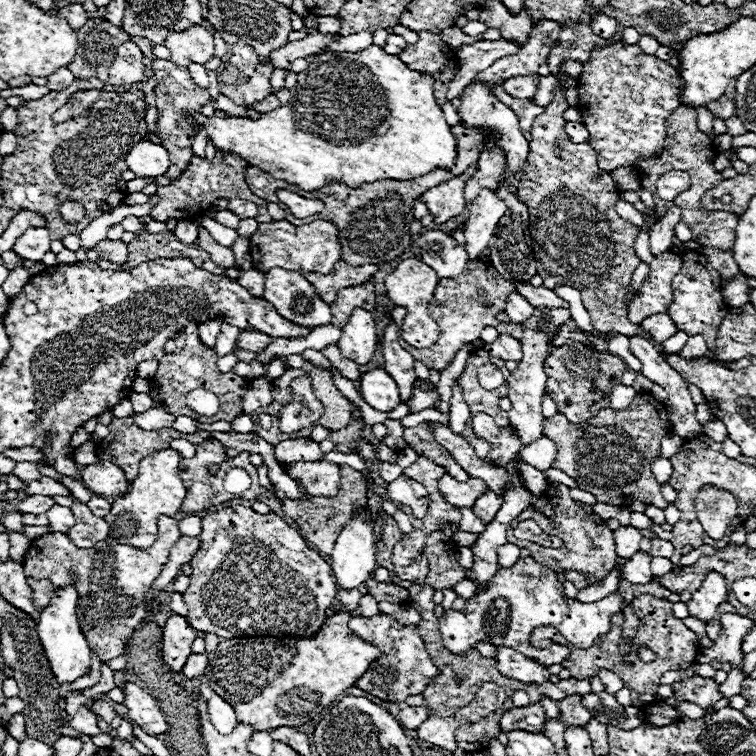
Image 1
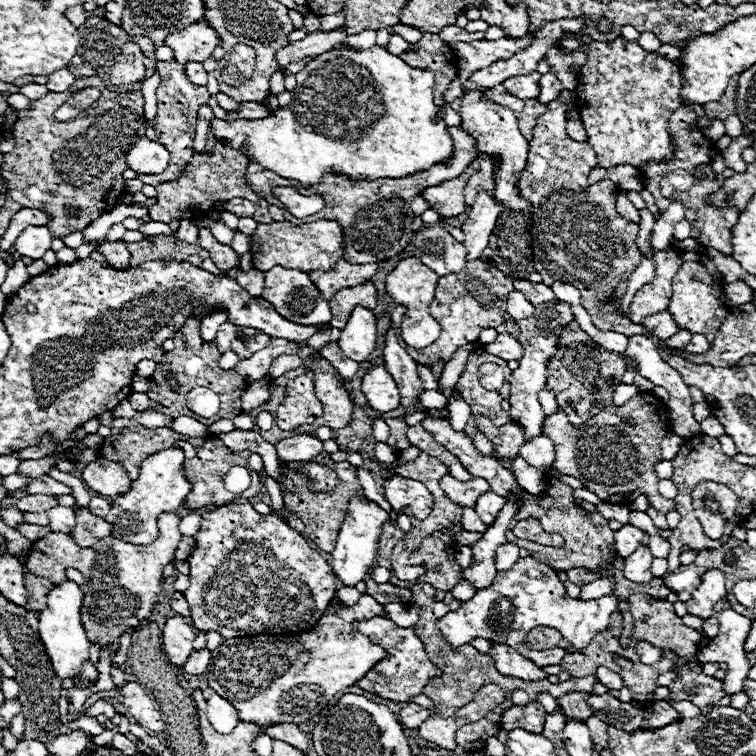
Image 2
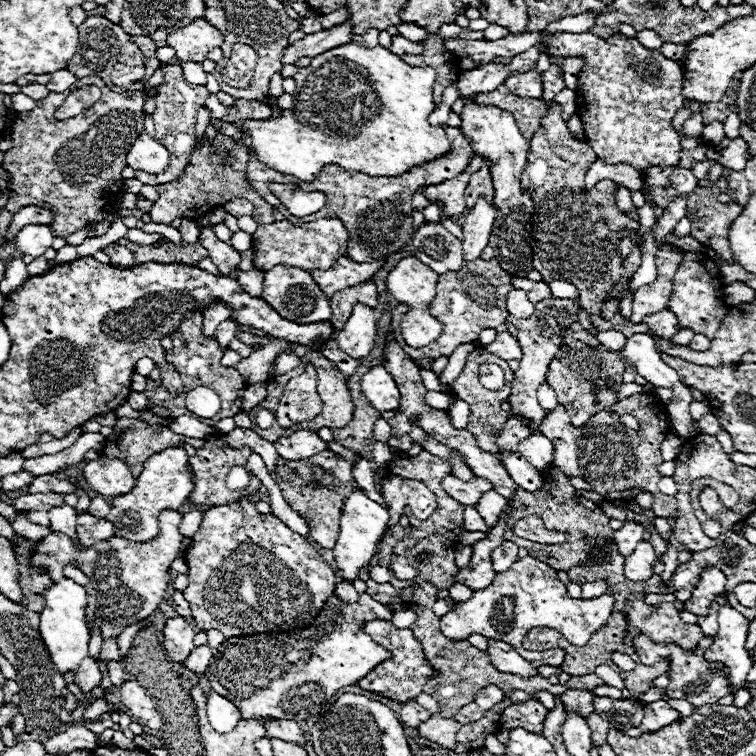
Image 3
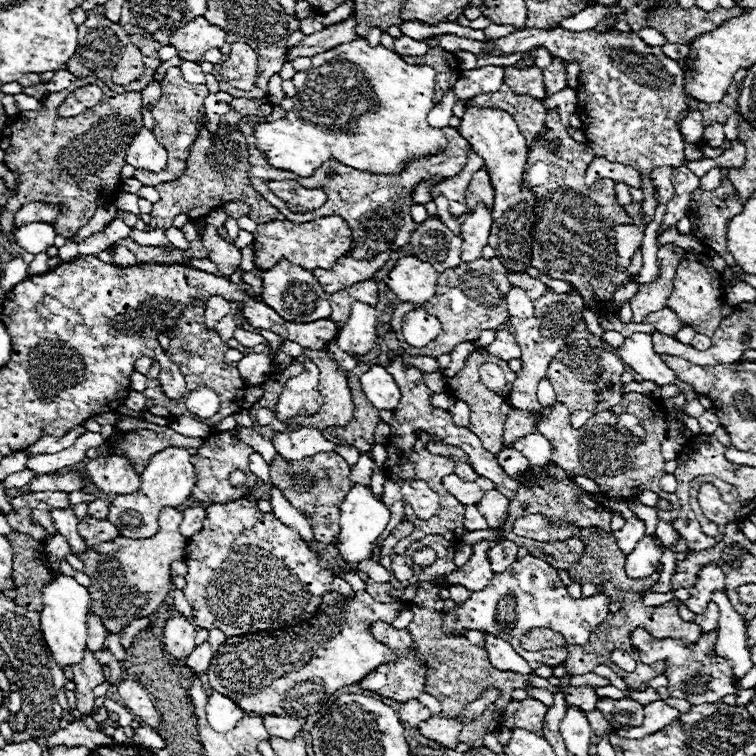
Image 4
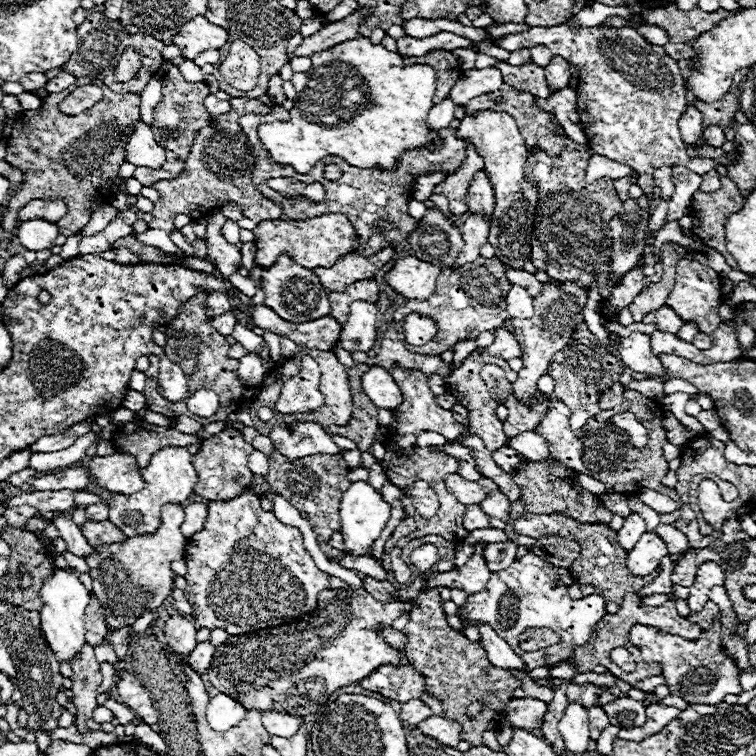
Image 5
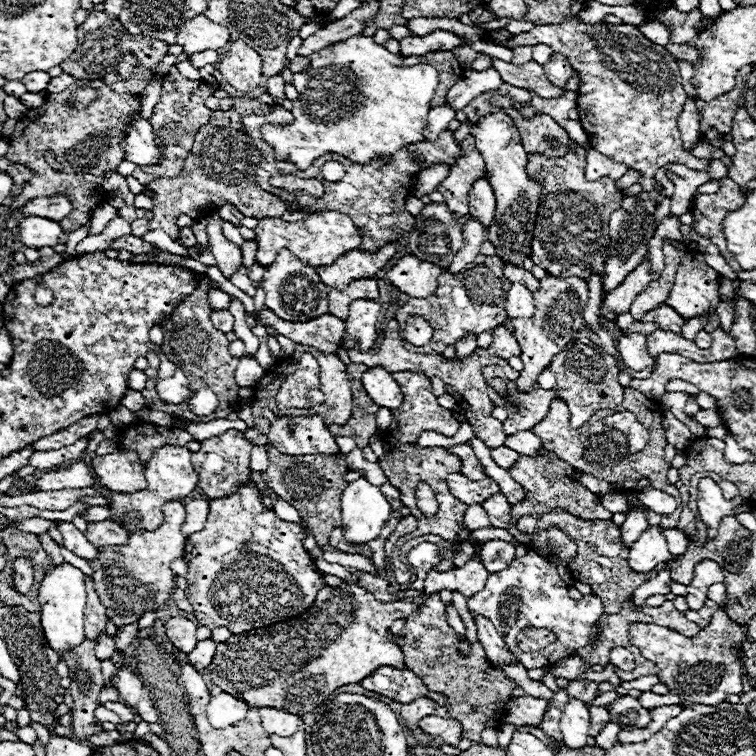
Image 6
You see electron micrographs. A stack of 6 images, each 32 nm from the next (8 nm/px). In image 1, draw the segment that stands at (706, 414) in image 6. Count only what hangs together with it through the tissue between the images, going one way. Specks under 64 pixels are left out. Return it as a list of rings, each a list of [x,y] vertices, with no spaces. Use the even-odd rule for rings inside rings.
[[[720,420],[704,424],[704,430],[706,430],[706,436],[710,436],[712,440],[718,440],[720,444],[724,442],[724,438],[728,438],[728,430],[726,430],[726,426]]]

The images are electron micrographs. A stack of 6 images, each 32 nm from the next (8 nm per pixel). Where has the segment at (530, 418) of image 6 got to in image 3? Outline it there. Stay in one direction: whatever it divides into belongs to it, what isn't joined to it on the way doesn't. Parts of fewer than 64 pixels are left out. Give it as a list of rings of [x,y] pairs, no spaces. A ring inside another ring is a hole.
[[[510,416],[510,420],[504,424],[504,428],[500,430],[500,436],[496,440],[498,454],[502,454],[502,452],[516,452],[520,440],[524,440],[526,436],[528,436],[528,426],[520,418]]]

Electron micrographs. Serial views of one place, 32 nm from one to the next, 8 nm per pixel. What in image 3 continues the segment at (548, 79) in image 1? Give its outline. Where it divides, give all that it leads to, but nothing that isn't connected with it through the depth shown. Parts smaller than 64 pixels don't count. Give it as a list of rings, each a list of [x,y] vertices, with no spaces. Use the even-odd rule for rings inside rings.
[[[550,66],[548,72],[542,74],[542,100],[550,102],[560,90],[564,90],[564,82],[560,78],[560,70],[558,66]]]

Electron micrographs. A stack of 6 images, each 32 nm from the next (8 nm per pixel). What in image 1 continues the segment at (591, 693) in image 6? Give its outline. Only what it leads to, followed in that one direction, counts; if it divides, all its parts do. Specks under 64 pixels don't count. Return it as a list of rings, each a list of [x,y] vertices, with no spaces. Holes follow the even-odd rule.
[[[570,696],[570,698],[560,700],[556,704],[558,710],[560,710],[560,718],[562,718],[564,728],[568,728],[568,726],[582,726],[582,728],[586,728],[588,720],[592,718],[590,712],[580,704],[580,698],[582,696]]]

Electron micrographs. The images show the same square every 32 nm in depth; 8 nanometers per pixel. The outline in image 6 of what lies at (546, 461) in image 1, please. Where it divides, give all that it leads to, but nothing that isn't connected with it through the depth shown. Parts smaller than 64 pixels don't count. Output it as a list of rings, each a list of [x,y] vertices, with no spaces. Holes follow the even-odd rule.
[[[518,432],[514,436],[508,436],[504,446],[520,452],[520,454],[528,454],[528,456],[538,456],[540,448],[544,448],[542,440],[534,434],[534,432]]]

